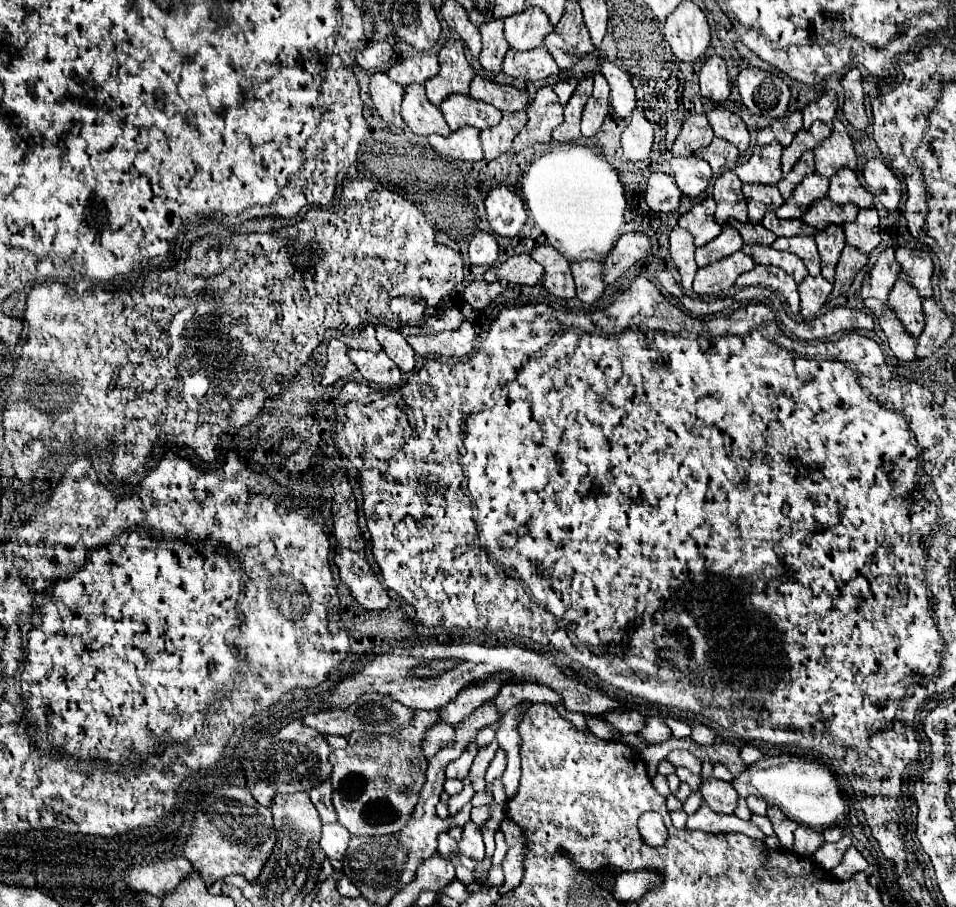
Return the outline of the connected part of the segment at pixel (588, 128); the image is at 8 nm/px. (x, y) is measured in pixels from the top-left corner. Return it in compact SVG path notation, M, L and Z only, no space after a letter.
M596 73L594 75L594 93L590 95L590 99L584 107L584 113L582 113L582 135L584 137L592 137L600 129L604 117L608 115L608 107L610 107L608 83L602 73Z

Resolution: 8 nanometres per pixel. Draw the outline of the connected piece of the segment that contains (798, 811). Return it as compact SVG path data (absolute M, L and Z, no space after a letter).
M796 755L766 757L746 767L738 777L732 779L732 787L740 797L756 795L762 797L768 807L776 805L788 819L794 819L800 825L806 825L816 831L838 825L847 815L847 802L844 793L832 775L832 771L820 763L806 761Z

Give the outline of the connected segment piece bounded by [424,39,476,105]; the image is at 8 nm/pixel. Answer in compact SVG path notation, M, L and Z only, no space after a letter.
M446 41L438 53L440 71L436 77L430 77L426 85L426 95L434 105L440 105L446 95L468 93L470 81L476 75L470 63L466 61L462 41Z

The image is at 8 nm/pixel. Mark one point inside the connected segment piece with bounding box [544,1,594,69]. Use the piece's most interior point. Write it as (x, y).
(570, 39)

